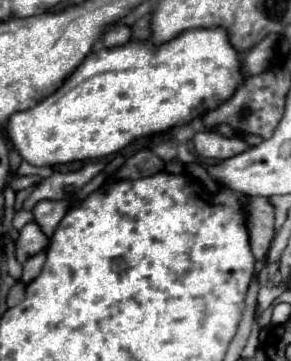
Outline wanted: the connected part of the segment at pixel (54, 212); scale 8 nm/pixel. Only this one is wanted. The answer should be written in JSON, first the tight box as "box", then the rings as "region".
{"box":[34,201,70,237],"region":[[[40,201],[36,207],[34,207],[34,219],[36,223],[42,227],[42,231],[52,237],[54,229],[58,227],[58,223],[62,221],[62,217],[66,215],[70,207],[70,201]]]}

